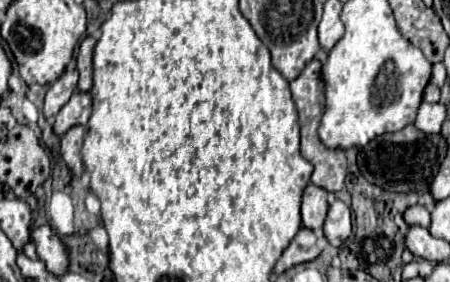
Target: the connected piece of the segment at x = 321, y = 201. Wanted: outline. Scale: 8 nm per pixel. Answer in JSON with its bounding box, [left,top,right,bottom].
[302,184,328,230]

